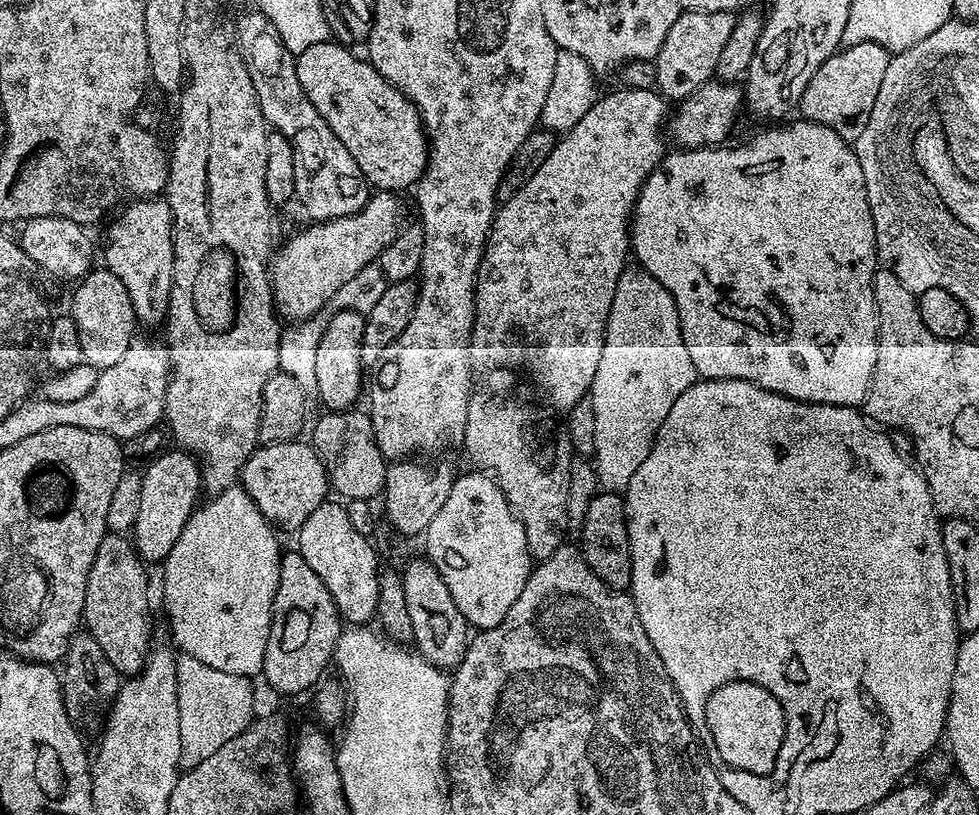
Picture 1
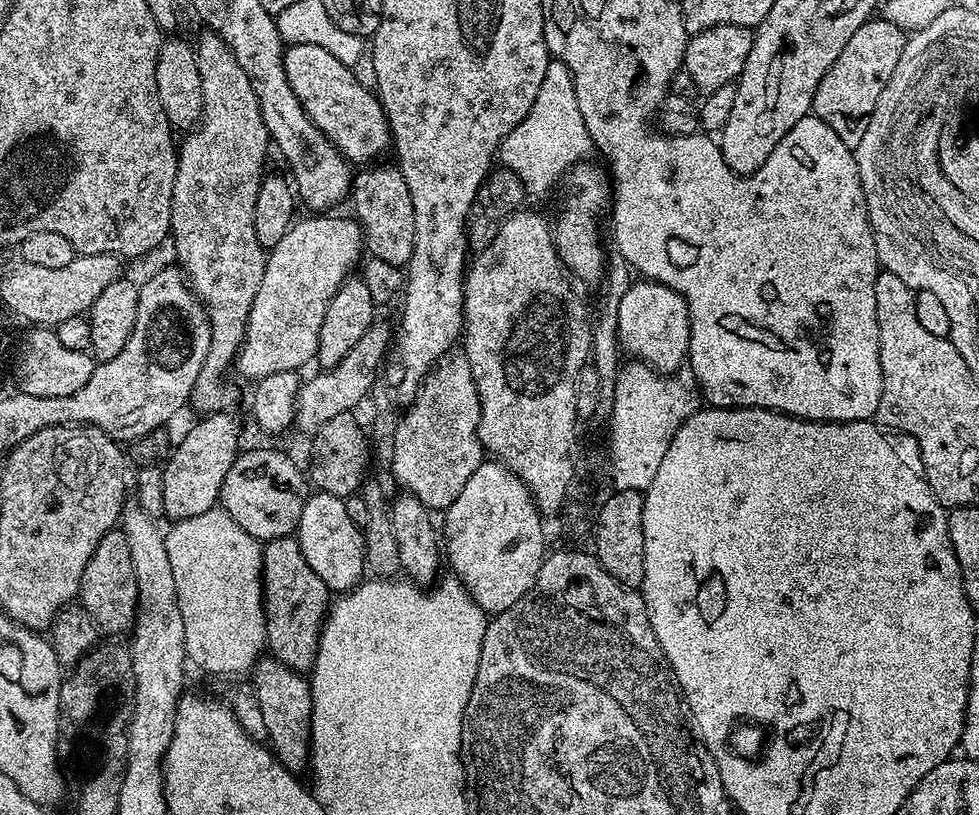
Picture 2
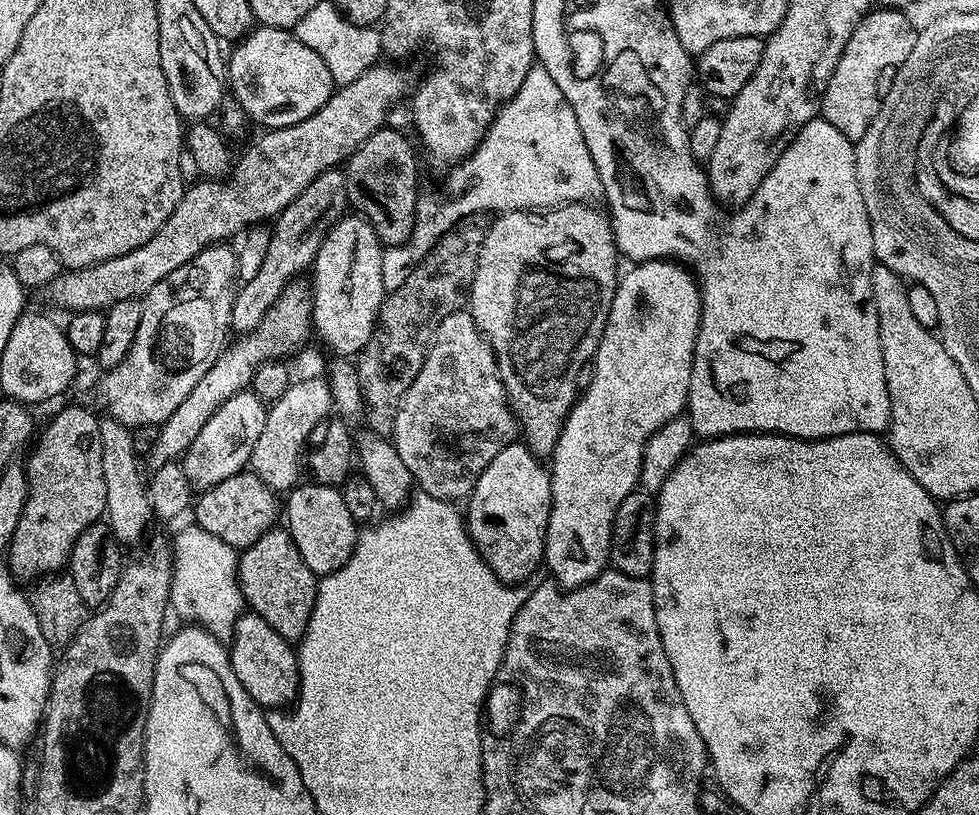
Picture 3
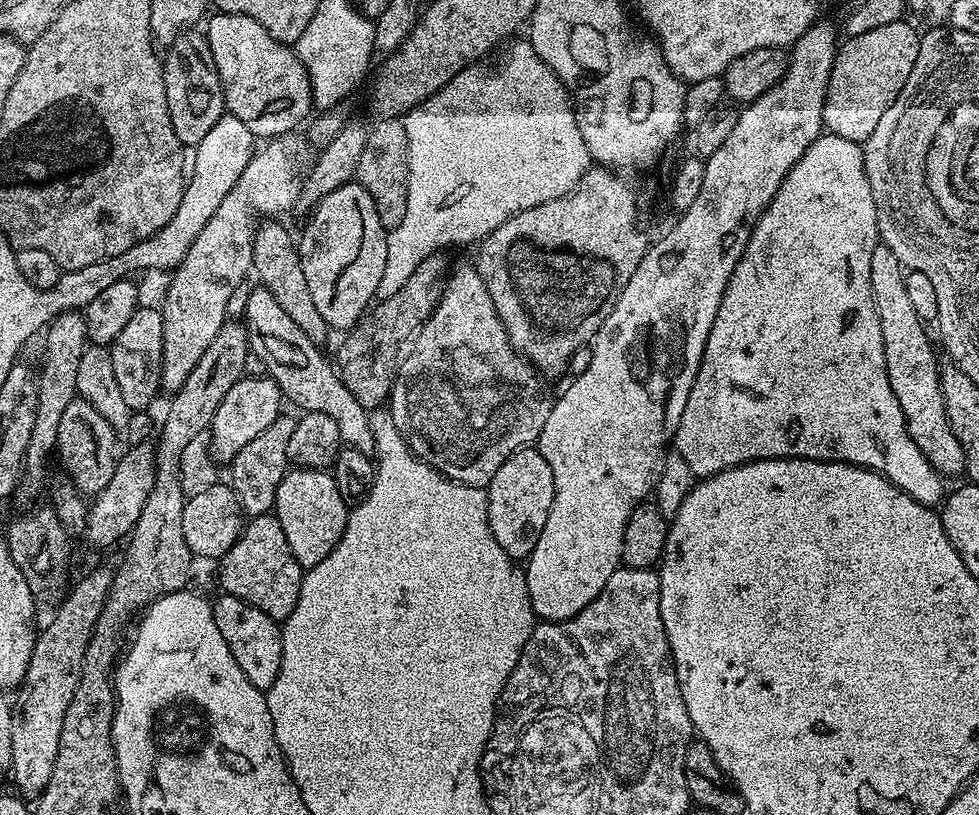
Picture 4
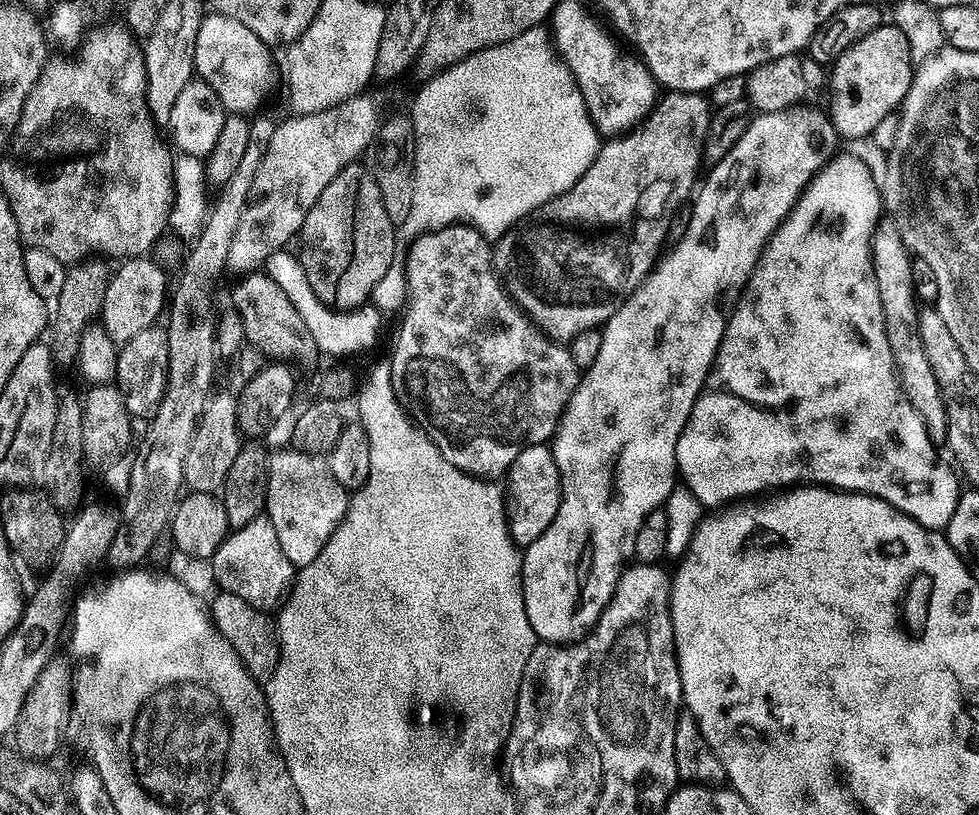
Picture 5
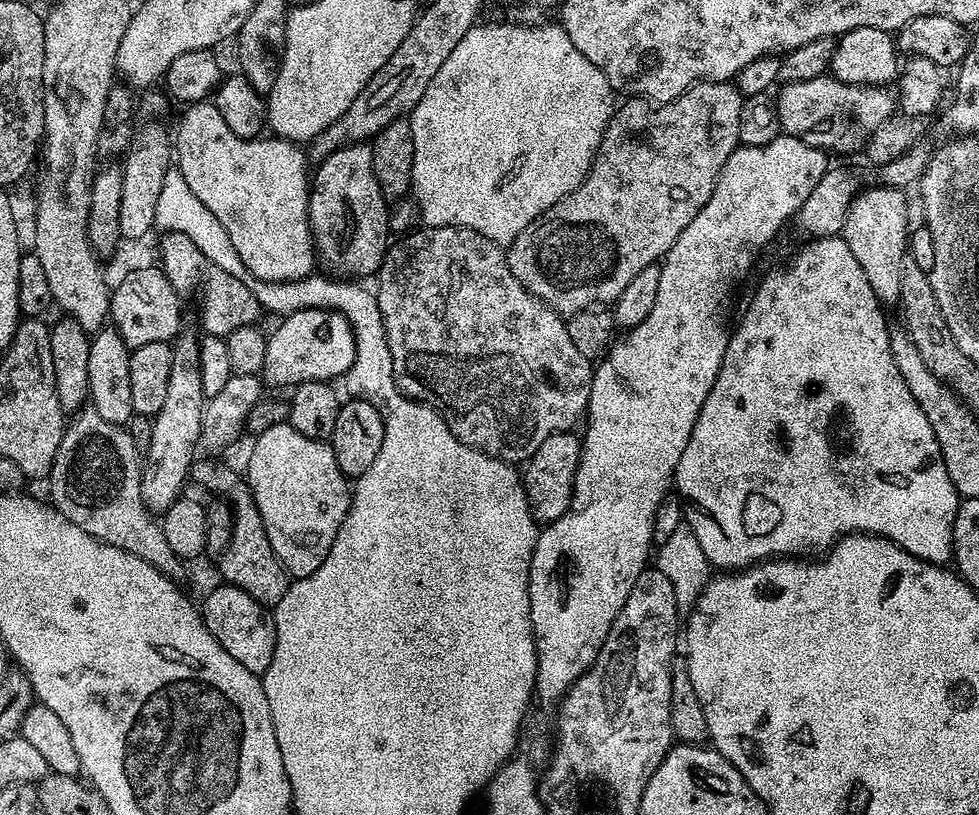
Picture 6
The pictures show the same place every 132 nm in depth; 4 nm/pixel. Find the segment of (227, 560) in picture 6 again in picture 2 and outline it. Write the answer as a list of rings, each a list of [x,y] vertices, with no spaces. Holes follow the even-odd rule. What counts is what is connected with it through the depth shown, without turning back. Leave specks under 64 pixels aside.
[[[295,535],[269,540],[263,545],[263,550],[267,651],[271,659],[282,662],[290,670],[311,673],[320,645],[320,631],[324,628],[330,607],[328,587],[318,574],[314,574],[310,562],[306,562],[306,554],[302,554],[302,546]]]

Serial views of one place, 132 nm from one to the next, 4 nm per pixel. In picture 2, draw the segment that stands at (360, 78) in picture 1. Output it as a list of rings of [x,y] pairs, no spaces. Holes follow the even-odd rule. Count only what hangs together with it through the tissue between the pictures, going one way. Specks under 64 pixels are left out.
[[[294,44],[284,53],[284,69],[290,90],[294,90],[314,126],[322,130],[345,160],[360,164],[356,166],[368,166],[379,161],[387,148],[389,151],[392,133],[388,130],[388,117],[384,115],[380,97],[352,73],[355,71],[349,65],[338,62],[338,58],[322,50],[322,46]]]

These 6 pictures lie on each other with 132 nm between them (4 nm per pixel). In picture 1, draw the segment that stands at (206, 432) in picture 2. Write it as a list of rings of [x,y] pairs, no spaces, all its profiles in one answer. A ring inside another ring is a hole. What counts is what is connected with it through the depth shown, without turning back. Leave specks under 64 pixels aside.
[[[165,450],[142,472],[142,506],[138,506],[134,545],[140,559],[145,562],[168,559],[170,550],[174,550],[174,542],[178,542],[188,519],[198,507],[196,499],[202,496],[200,467],[196,457],[183,450],[172,451]]]

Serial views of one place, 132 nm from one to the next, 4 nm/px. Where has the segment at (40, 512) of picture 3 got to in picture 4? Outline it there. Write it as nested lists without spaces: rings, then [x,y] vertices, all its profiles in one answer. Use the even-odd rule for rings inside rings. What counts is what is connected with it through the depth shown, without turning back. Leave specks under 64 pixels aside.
[[[77,398],[70,402],[70,406],[66,406],[66,410],[62,414],[62,422],[58,422],[58,442],[55,455],[60,456],[61,466],[68,471],[67,479],[75,484],[80,493],[98,493],[113,477],[118,459],[116,436],[118,436],[117,429],[112,428],[110,422],[106,422],[106,418],[102,418],[102,414],[98,414],[98,410],[94,410],[94,406],[90,406],[90,402]]]

